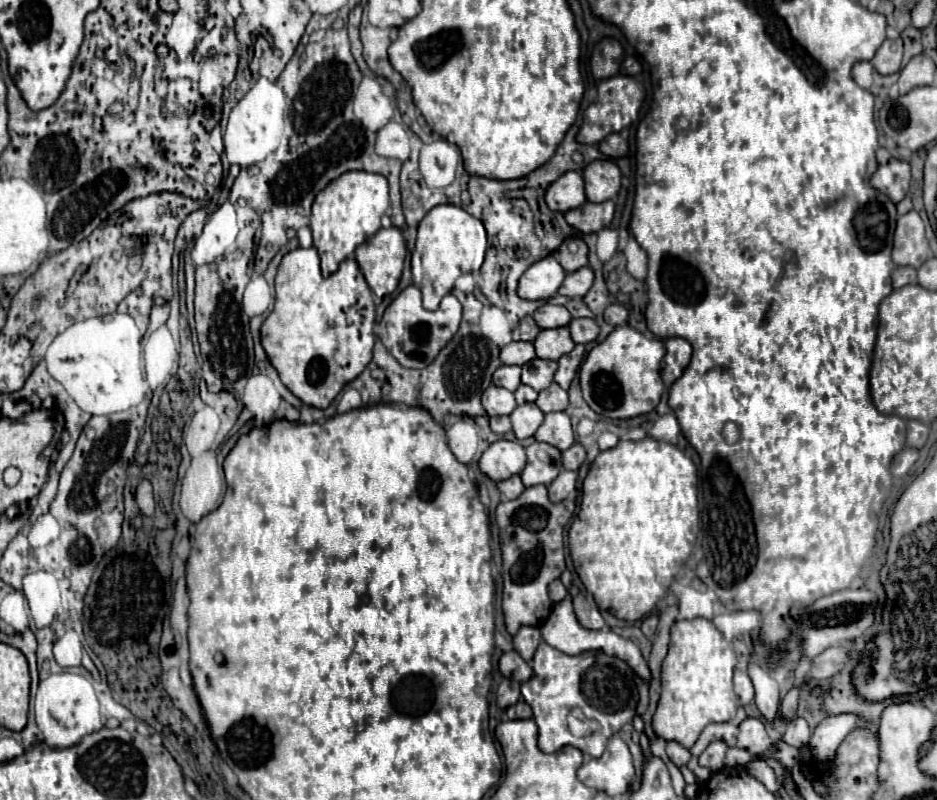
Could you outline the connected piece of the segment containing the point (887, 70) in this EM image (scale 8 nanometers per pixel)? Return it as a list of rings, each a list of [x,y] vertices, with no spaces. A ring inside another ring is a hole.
[[[886,39],[870,63],[882,75],[896,73],[902,63],[902,39]]]

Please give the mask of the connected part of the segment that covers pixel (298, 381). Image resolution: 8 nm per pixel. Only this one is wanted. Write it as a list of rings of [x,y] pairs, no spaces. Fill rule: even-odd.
[[[314,247],[294,249],[284,255],[276,275],[276,305],[274,311],[262,323],[260,339],[270,363],[280,375],[280,381],[304,405],[326,409],[344,389],[344,385],[348,385],[366,369],[366,365],[372,361],[372,347],[374,347],[372,327],[374,327],[372,291],[366,285],[354,257],[342,261],[338,271],[332,273],[328,279],[324,279],[320,273],[320,257]]]

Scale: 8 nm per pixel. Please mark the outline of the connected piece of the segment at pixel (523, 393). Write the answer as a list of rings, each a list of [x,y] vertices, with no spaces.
[[[520,385],[518,389],[516,389],[516,403],[518,405],[524,405],[524,403],[530,403],[530,401],[536,401],[536,397],[538,397],[538,393],[534,391],[534,389],[530,389],[528,385]]]

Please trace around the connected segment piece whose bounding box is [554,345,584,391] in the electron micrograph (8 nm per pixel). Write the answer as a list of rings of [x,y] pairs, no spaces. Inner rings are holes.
[[[576,345],[570,353],[566,353],[566,355],[562,355],[562,357],[558,359],[558,371],[556,371],[556,375],[554,375],[554,381],[556,381],[562,389],[568,391],[568,387],[570,387],[576,371],[578,371],[578,367],[580,367],[580,363],[582,363],[582,357],[584,357],[584,345]]]

